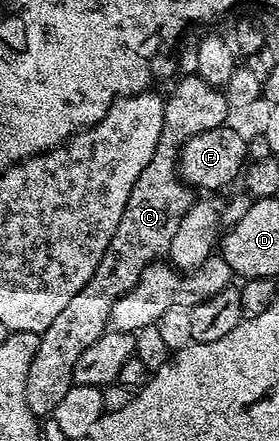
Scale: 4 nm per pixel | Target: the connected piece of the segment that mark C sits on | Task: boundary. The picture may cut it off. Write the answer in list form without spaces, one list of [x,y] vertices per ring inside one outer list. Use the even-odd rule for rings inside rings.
[[[197,73],[184,76],[171,89],[170,96],[165,96],[164,121],[156,151],[148,165],[144,165],[144,173],[140,173],[136,185],[132,185],[132,193],[128,193],[128,205],[124,205],[120,225],[116,225],[116,233],[112,233],[112,241],[108,241],[104,257],[100,257],[84,289],[80,289],[80,293],[64,305],[56,321],[39,334],[36,357],[32,357],[24,389],[28,409],[34,416],[53,416],[56,405],[60,405],[75,386],[74,370],[80,353],[84,353],[84,349],[88,349],[88,345],[92,345],[92,341],[110,327],[114,302],[133,289],[149,263],[169,252],[180,217],[184,217],[184,213],[188,213],[190,206],[196,202],[195,192],[178,174],[178,150],[194,134],[225,124],[227,110],[225,94]]]

